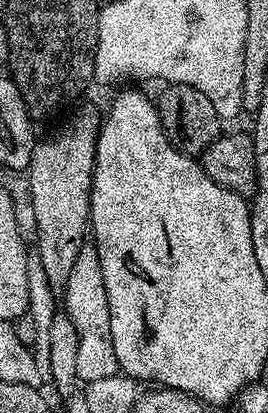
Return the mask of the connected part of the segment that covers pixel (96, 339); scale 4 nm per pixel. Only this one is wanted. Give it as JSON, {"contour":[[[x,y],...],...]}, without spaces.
{"contour":[[[85,242],[82,246],[74,262],[74,270],[70,270],[70,278],[67,286],[64,287],[62,299],[64,299],[63,311],[67,312],[74,322],[74,330],[78,330],[77,377],[87,382],[117,375],[114,346],[110,338],[110,306],[102,278],[102,262],[98,262],[98,250],[95,243]]]}

